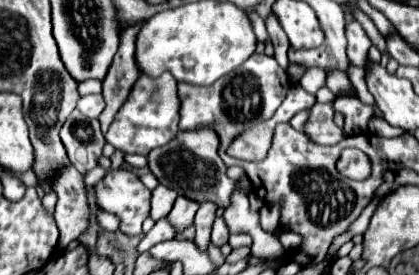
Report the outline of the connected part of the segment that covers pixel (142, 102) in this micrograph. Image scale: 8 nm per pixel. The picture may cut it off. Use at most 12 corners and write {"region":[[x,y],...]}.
{"region":[[139,77],[107,143],[149,155],[175,139],[177,83]]}

